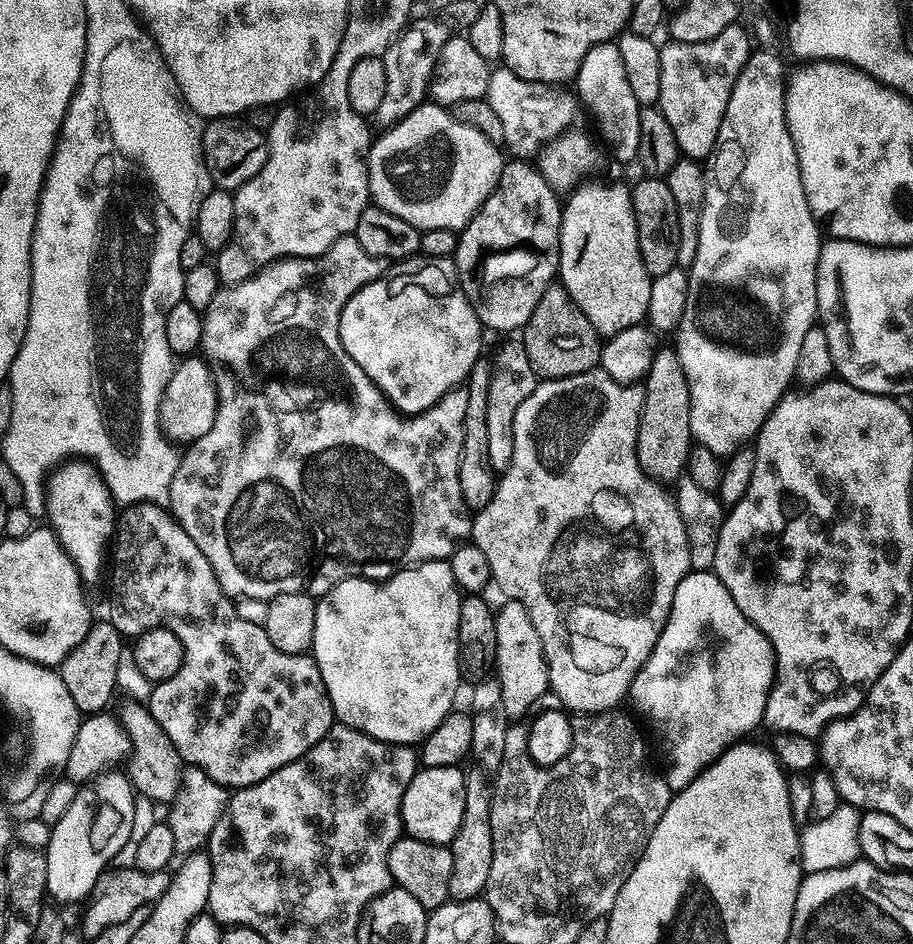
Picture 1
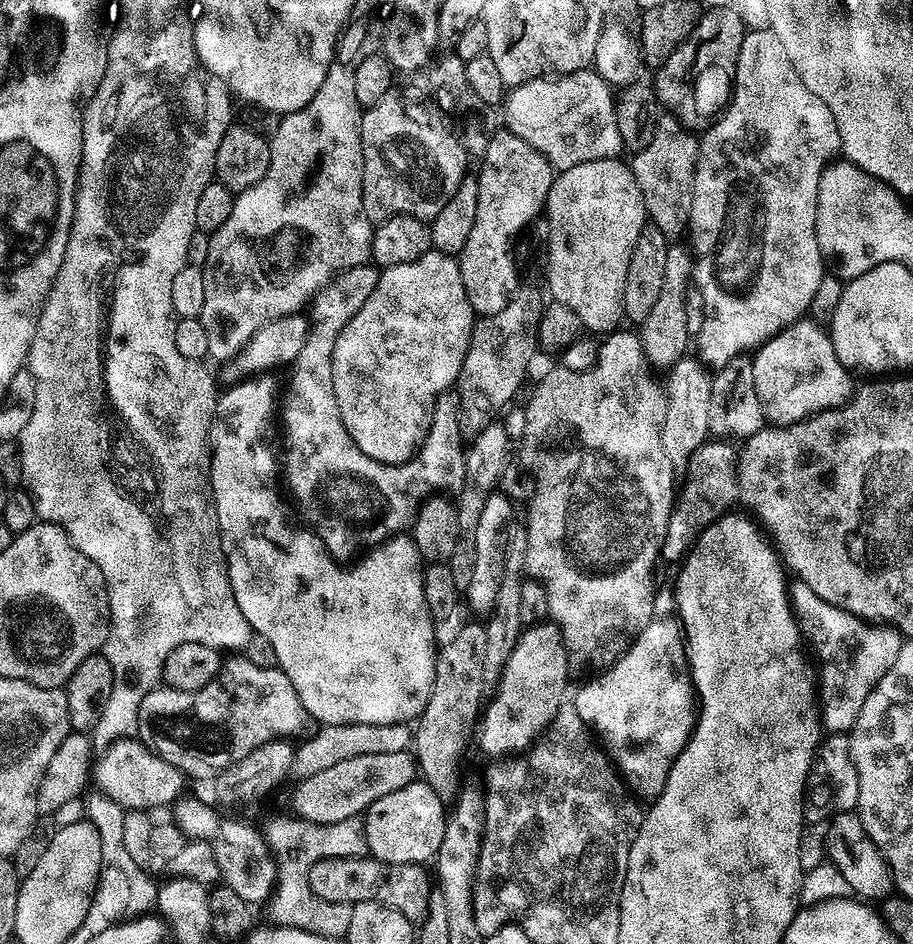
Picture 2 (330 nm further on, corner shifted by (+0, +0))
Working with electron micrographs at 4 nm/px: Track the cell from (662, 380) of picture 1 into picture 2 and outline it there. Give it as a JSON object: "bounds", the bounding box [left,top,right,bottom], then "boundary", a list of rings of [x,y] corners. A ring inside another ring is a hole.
{"bounds":[638,242,694,370],"boundary":[[[680,242],[669,243],[666,250],[666,274],[662,278],[662,290],[658,294],[658,302],[654,302],[650,314],[646,314],[644,323],[638,328],[638,335],[649,364],[661,370],[671,368],[672,364],[678,362],[690,348],[690,337],[686,330],[686,306],[694,257],[685,245],[683,248],[676,243]]]}

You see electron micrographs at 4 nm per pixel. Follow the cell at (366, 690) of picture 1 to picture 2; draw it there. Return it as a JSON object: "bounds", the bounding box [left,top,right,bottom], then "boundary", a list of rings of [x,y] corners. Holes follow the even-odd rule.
{"bounds":[208,374,438,725],"boundary":[[[252,374],[249,380],[240,380],[233,388],[228,388],[219,393],[216,402],[216,414],[212,417],[212,429],[208,435],[210,441],[210,459],[208,462],[208,482],[210,485],[210,495],[212,497],[212,507],[216,509],[216,521],[218,522],[218,530],[220,531],[220,541],[222,542],[222,554],[224,561],[228,567],[228,577],[230,578],[230,586],[234,590],[234,602],[238,602],[238,610],[242,610],[242,618],[246,618],[246,622],[251,626],[253,633],[262,638],[266,638],[266,642],[270,642],[270,646],[274,646],[274,658],[276,659],[276,667],[280,668],[286,674],[286,678],[290,678],[290,683],[294,686],[294,690],[298,690],[298,698],[302,698],[302,706],[308,711],[309,717],[313,721],[319,722],[321,725],[326,724],[408,724],[415,721],[422,714],[422,710],[426,706],[426,702],[432,693],[434,686],[434,670],[436,669],[436,653],[438,651],[438,639],[436,640],[436,628],[432,615],[428,613],[426,606],[426,594],[422,590],[422,578],[424,577],[425,561],[422,559],[420,552],[416,549],[416,543],[413,542],[411,535],[397,534],[382,544],[376,545],[375,548],[365,551],[355,562],[345,566],[341,561],[335,560],[328,552],[328,547],[323,544],[319,535],[311,527],[295,528],[288,521],[288,512],[284,509],[284,500],[275,492],[276,488],[276,456],[272,453],[272,448],[268,445],[268,427],[272,424],[272,415],[276,412],[276,380],[272,374]]]}

